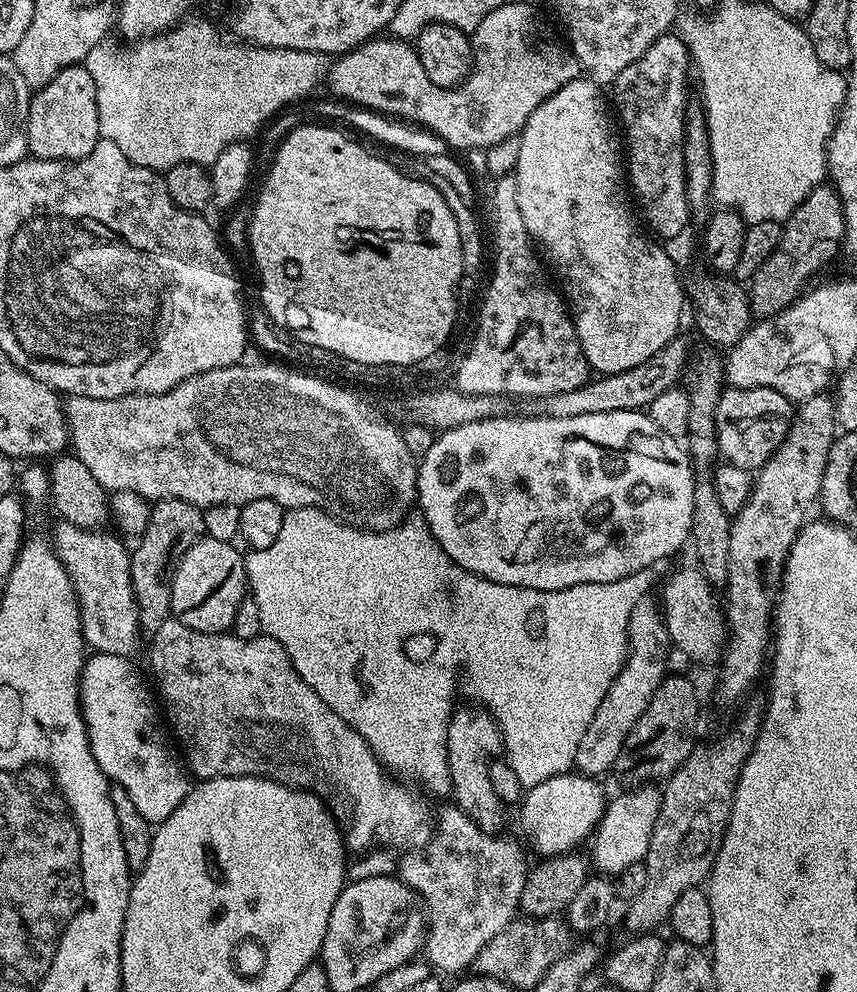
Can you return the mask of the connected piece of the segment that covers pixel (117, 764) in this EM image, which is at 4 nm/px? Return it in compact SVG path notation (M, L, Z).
M92 652L80 672L80 712L84 715L90 750L98 766L112 784L122 786L130 794L134 806L138 806L138 814L155 826L170 818L188 797L190 776L181 757L172 756L173 745L157 701L156 704L152 701L132 662L127 656Z

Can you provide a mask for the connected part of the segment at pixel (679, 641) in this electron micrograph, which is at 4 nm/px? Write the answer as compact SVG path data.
M699 567L684 568L676 572L664 584L662 615L668 631L671 647L696 664L715 665L722 655L726 643L726 616L716 605L717 589L708 583Z

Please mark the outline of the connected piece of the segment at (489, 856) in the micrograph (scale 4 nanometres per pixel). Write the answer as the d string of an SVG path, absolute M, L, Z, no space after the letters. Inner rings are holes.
M451 807L441 810L436 820L436 833L421 852L403 853L405 856L400 860L398 871L399 879L412 887L426 909L426 935L422 952L428 963L440 974L463 973L471 969L478 950L482 950L482 946L486 946L490 938L498 934L498 930L517 919L522 886L530 871L530 864L524 861L523 850L514 841L504 836L491 836L465 809Z

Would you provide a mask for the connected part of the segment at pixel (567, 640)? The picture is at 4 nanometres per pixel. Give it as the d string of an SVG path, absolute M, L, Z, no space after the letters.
M289 508L282 518L282 530L276 541L271 546L266 546L266 550L249 551L245 555L244 572L248 576L250 599L258 606L261 633L273 636L283 646L302 682L306 682L306 686L310 686L310 690L314 690L314 694L318 694L318 698L322 698L322 702L326 702L326 706L330 706L330 710L334 710L338 718L342 718L351 728L358 730L358 734L362 734L370 750L393 777L404 782L413 780L414 783L421 784L416 786L425 793L428 791L436 796L446 797L452 790L448 765L448 719L452 717L457 703L456 679L460 676L465 694L472 699L469 701L485 709L498 732L500 728L504 735L503 755L508 764L514 766L514 774L518 774L518 782L522 782L525 790L538 786L538 782L546 782L546 778L561 776L575 765L578 742L582 742L582 734L586 734L588 720L594 718L594 710L598 710L602 698L606 698L614 678L622 670L624 659L628 656L630 610L634 602L642 598L639 575L605 584L579 584L553 592L490 582L458 567L432 537L424 517L419 514L409 515L396 527L388 528L385 532L370 532L367 528L342 524L320 508Z

